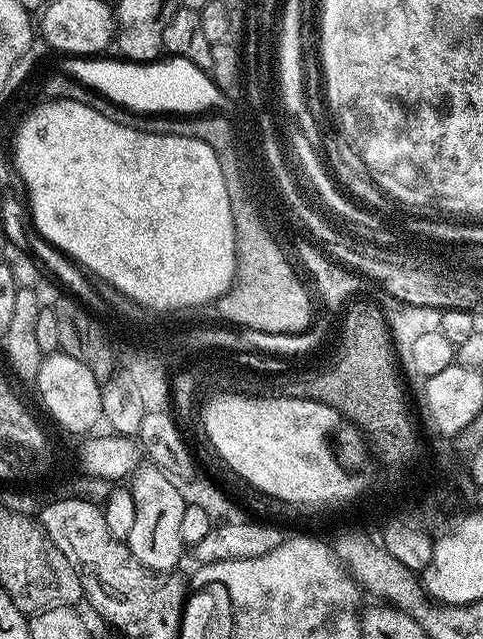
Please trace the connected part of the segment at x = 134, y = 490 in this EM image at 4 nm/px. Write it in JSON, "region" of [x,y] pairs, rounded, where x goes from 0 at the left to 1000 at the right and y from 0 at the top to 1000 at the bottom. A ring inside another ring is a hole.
{"region":[[[294,728],[280,737],[265,756],[265,767],[282,784],[282,811],[273,815],[273,828],[257,845],[282,878],[321,897],[352,897],[377,875],[381,851],[373,840],[373,820],[381,811],[381,797],[389,786],[379,764],[356,759],[323,734]]]}

